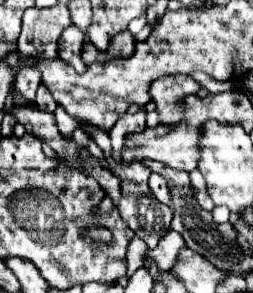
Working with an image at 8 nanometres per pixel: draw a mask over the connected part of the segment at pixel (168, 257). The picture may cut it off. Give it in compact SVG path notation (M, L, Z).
M168 231L168 233L160 239L158 247L152 249L152 251L148 251L146 257L148 257L148 261L156 263L158 271L168 271L168 267L174 265L176 255L178 255L178 251L180 251L182 247L186 247L182 235L176 233L176 231Z

